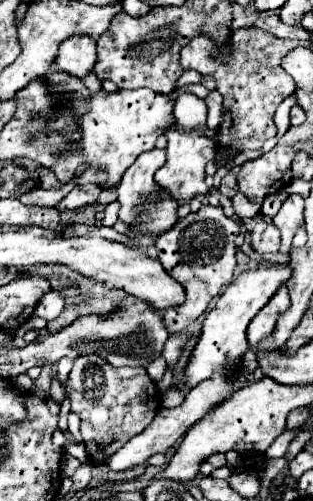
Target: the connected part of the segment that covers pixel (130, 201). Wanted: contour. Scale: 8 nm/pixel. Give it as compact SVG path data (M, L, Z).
M153 149L145 155L139 155L135 159L135 163L125 171L121 183L117 185L117 193L119 193L119 203L121 203L121 211L119 211L119 219L123 223L127 223L129 227L133 227L135 233L143 235L143 237L159 237L161 233L169 231L175 223L177 223L177 209L179 203L161 187L157 187L153 175L165 163L165 149Z

